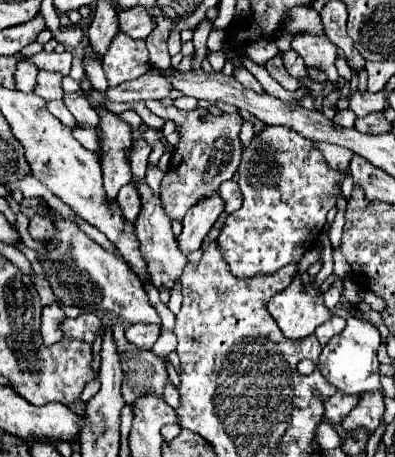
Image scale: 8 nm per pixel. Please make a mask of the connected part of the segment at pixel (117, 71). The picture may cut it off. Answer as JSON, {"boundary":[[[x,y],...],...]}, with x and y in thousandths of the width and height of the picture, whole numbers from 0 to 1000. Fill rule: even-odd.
{"boundary":[[[299,68],[273,112],[263,116],[258,151],[268,160],[278,190],[359,168],[365,160],[380,155],[370,94],[354,85],[334,85],[319,72]]]}

